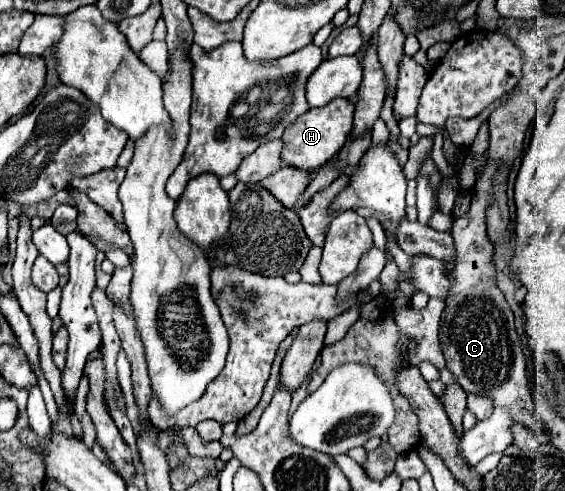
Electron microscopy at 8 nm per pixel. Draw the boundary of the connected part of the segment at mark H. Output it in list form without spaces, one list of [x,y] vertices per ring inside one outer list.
[[[334,98],[322,108],[310,108],[306,114],[296,118],[296,122],[292,122],[284,130],[282,162],[306,172],[320,170],[344,146],[344,140],[348,138],[348,132],[352,130],[352,120],[354,120],[354,104],[346,98]]]

